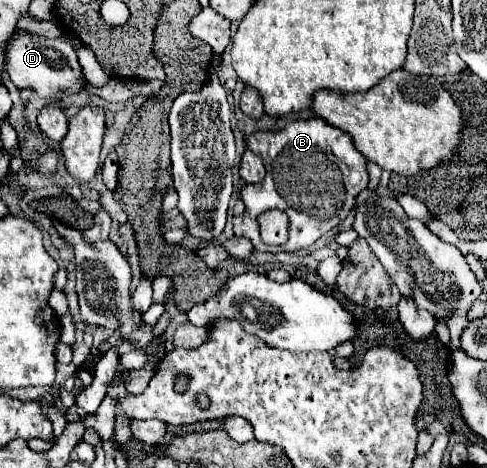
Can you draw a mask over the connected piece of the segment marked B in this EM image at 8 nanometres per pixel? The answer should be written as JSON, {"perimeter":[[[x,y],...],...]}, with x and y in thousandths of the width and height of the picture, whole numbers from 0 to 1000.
{"perimeter":[[[655,248],[606,256],[573,282],[520,282],[511,295],[503,295],[503,312],[520,329],[536,333],[548,376],[540,389],[511,393],[495,406],[503,457],[478,466],[478,496],[483,504],[511,509],[520,526],[540,538],[573,538],[581,526],[544,526],[536,517],[528,483],[528,462],[536,453],[556,444],[589,453],[595,483],[593,513],[585,526],[587,538],[600,538],[639,526],[663,500],[696,483],[729,444],[729,427],[741,406],[749,406],[758,393],[754,338],[729,316],[725,295]]]}

